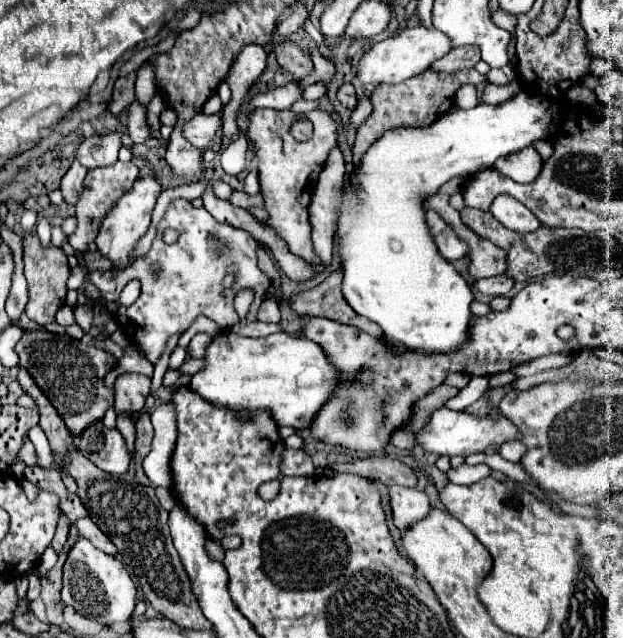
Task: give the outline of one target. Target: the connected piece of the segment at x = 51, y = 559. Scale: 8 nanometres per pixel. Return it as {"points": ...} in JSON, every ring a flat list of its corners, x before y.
{"points":[[47,546,47,550,45,550,43,556,41,556,41,562,39,562,39,566,37,566,39,574,49,572,55,562,57,562,57,552,53,552,53,546]]}

